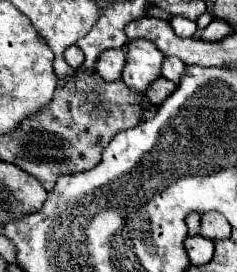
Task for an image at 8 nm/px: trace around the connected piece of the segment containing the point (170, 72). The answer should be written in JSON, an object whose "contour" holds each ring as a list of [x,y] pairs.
{"contour":[[[165,57],[165,63],[163,63],[163,71],[161,75],[173,83],[179,83],[181,77],[183,77],[183,71],[187,67],[179,61],[179,57]]]}

